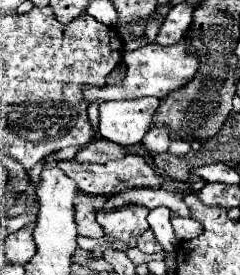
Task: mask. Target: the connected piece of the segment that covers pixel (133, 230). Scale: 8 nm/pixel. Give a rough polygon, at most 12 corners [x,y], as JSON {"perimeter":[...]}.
{"perimeter":[[147,207],[97,215],[119,247],[135,247],[147,225]]}

